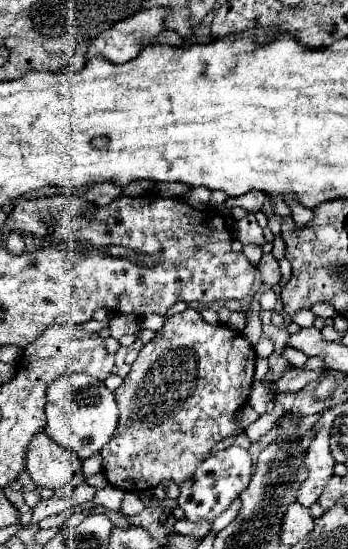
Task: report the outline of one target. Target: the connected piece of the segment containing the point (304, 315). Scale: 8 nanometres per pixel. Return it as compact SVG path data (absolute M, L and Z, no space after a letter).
M301 309L301 311L297 311L291 319L293 319L293 323L299 325L299 327L309 327L309 325L313 325L315 315L313 315L309 309Z

